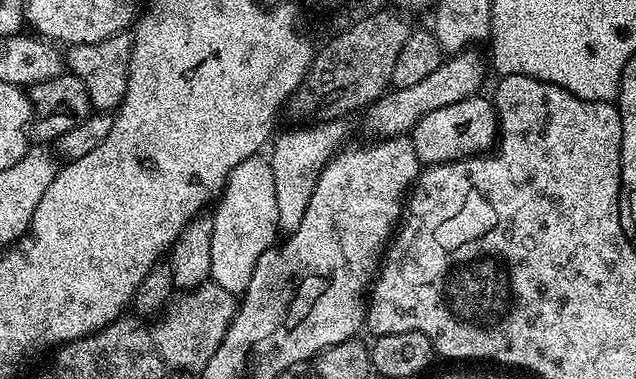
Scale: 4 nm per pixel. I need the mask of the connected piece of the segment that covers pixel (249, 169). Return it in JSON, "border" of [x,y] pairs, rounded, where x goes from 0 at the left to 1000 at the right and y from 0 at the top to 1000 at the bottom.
{"border":[[[404,406],[387,417],[387,427],[374,427],[374,438],[368,438],[358,462],[338,549],[340,570],[332,573],[330,739],[351,765],[381,776],[393,755],[393,734],[406,702],[406,686],[437,633],[437,541],[423,425]]]}

